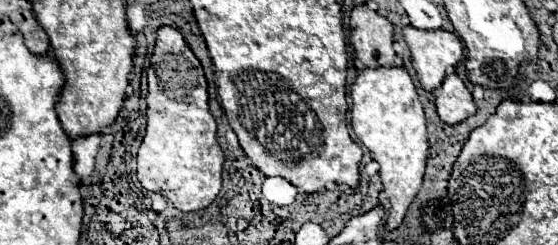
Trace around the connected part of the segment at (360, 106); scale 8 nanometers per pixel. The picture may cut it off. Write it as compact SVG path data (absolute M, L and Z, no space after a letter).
M367 67L357 73L351 85L351 127L359 141L371 151L373 161L379 163L381 183L391 201L387 229L397 229L403 215L421 189L421 179L427 159L427 129L423 105L417 97L415 85L403 67Z

